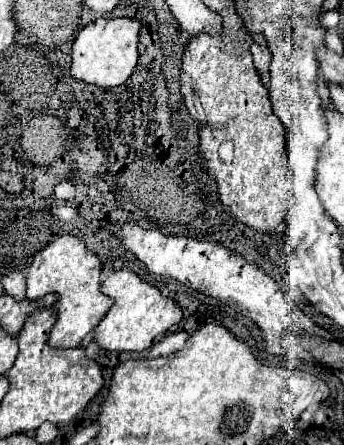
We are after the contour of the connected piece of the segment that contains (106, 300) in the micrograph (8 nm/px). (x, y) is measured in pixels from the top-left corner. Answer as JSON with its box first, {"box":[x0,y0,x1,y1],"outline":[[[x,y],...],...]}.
{"box":[27,234,113,348],"outline":[[[63,234],[41,252],[35,254],[35,266],[29,266],[27,272],[27,298],[41,298],[49,292],[57,292],[57,322],[51,330],[49,344],[55,348],[73,348],[93,332],[101,322],[107,310],[113,306],[113,298],[101,292],[101,260],[99,256],[85,246],[85,240],[75,234]]]}

